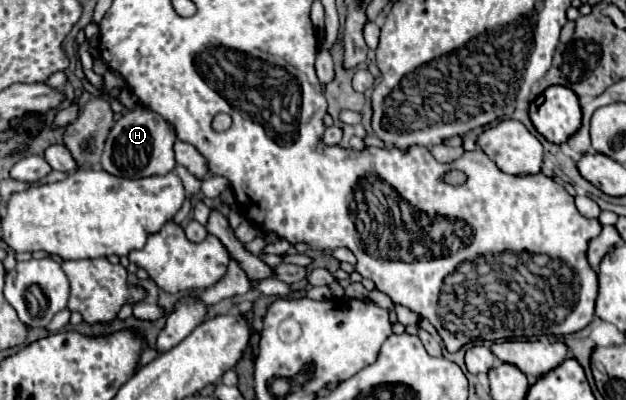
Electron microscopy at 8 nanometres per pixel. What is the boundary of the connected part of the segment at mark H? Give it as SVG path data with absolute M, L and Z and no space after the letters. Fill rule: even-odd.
M135 108L121 116L109 138L105 142L105 150L101 156L101 166L113 176L119 178L147 178L147 176L163 176L173 170L173 142L175 130L169 122L165 122L157 112L149 108Z

